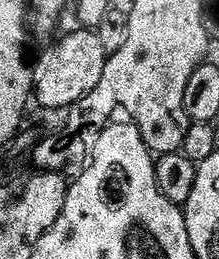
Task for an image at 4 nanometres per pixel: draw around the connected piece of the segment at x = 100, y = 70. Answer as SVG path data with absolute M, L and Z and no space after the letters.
M75 31L68 33L63 40L55 39L55 44L41 53L38 64L32 68L33 99L39 100L46 108L73 108L92 90L96 90L96 82L100 82L100 74L104 74L108 54L100 46L96 32Z

